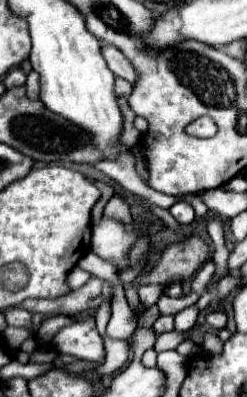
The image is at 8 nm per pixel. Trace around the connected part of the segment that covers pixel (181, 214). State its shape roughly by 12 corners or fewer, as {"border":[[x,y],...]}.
{"border":[[187,201],[175,203],[169,211],[175,221],[189,225],[195,211]]}

